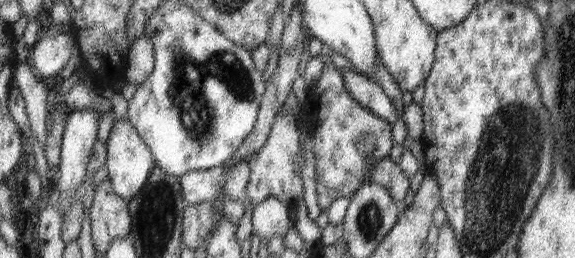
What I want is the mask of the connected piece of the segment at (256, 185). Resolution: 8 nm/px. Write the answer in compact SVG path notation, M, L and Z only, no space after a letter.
M282 107L274 121L271 133L265 145L247 161L247 165L251 171L247 186L247 197L254 206L270 198L278 199L286 203L286 205L296 203L296 199L302 195L302 181L300 181L300 179L296 177L296 173L294 173L296 151L298 151L298 131L296 131L296 127L294 127L294 115L290 115L290 113L287 113Z

